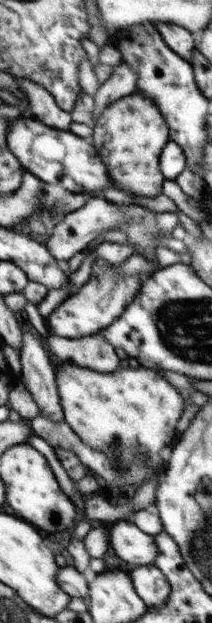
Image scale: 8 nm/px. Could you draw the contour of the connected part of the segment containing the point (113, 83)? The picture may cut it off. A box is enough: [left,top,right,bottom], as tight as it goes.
[94,63,137,117]

